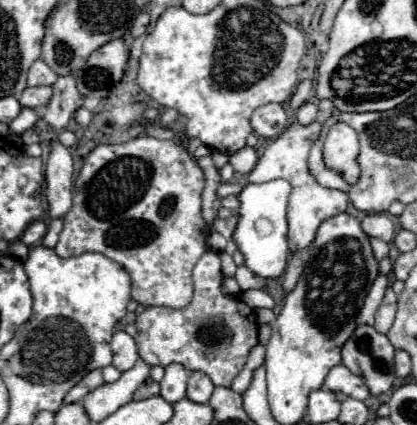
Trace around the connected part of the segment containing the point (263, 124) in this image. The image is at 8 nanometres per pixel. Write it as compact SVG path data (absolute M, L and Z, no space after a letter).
M268 103L252 113L252 129L264 139L278 137L288 127L286 111L280 103Z

